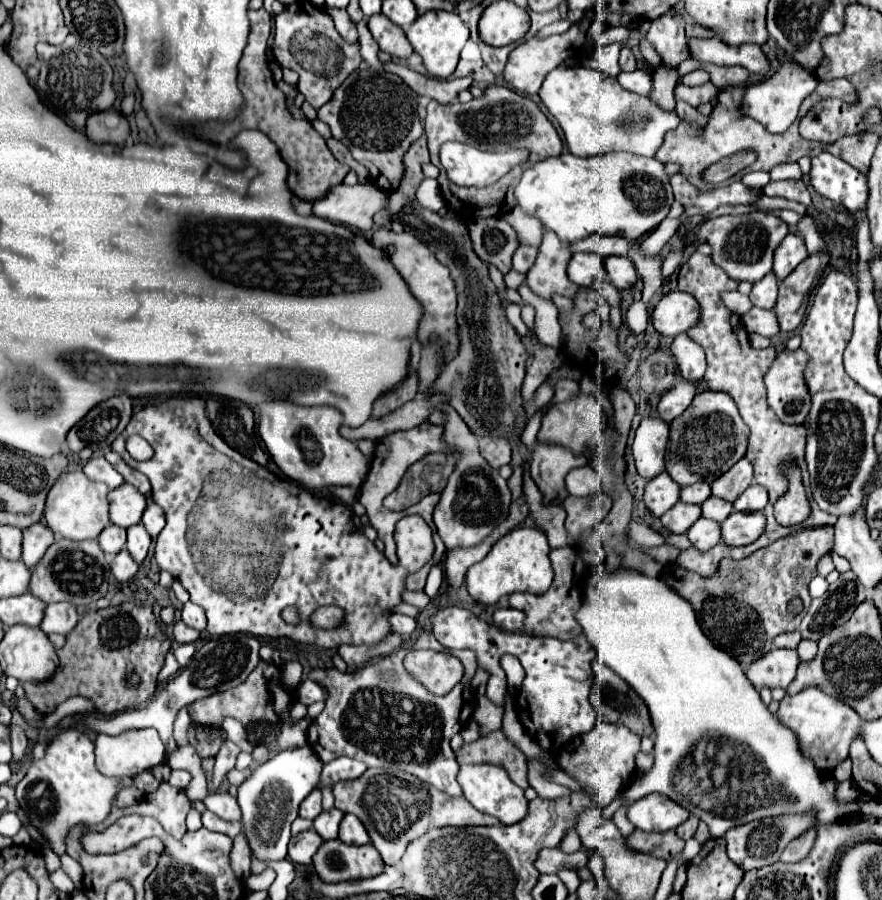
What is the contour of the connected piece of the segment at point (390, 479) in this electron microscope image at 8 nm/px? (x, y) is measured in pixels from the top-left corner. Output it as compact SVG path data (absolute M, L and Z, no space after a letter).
M421 423L413 429L407 429L407 431L395 431L383 439L377 441L377 449L375 449L375 457L371 461L371 469L369 469L369 475L367 479L363 481L361 485L361 491L359 491L359 503L367 509L367 517L369 517L369 523L377 529L379 533L379 539L385 543L385 557L393 561L393 529L395 529L395 523L405 517L405 515L421 515L427 525L433 525L433 509L439 501L439 495L429 495L429 497L423 497L417 505L411 505L407 511L401 511L401 513L395 513L395 511L389 511L383 507L383 497L387 497L391 491L397 489L397 485L401 483L401 477L403 473L407 471L409 465L413 465L415 461L419 461L421 457L425 457L427 453L435 453L435 451L443 451L443 453L449 453L449 447L441 441L441 433L443 433L443 427L439 425L431 425L431 423Z

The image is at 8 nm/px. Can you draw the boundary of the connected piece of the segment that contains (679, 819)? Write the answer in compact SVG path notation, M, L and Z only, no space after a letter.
M661 793L645 795L627 811L627 819L641 831L669 831L679 827L687 817L689 811Z

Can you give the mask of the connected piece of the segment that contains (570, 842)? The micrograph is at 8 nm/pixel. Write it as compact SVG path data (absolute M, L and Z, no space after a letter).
M571 829L571 831L565 835L565 839L561 841L561 849L563 849L565 853L575 853L575 851L579 851L579 835L577 835L575 829Z

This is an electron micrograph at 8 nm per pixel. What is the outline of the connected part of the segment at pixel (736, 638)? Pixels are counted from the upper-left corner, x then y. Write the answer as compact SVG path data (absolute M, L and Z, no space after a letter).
M823 527L787 535L741 561L723 559L713 579L705 579L693 571L681 577L677 563L667 563L659 577L693 605L699 627L709 641L735 657L743 667L749 667L755 659L771 651L775 635L799 627L811 605L807 587L817 575L817 561L831 553L831 549L833 527Z

